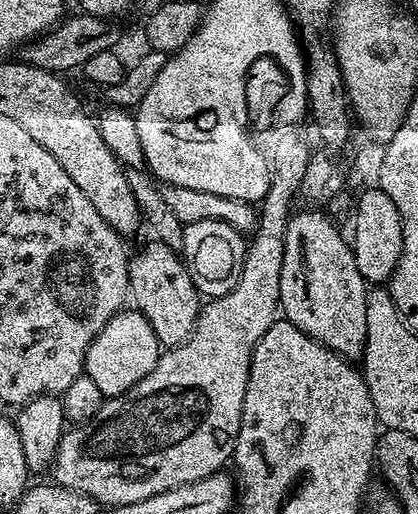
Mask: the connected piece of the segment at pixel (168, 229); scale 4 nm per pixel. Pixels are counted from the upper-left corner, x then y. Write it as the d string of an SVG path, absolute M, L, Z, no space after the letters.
M107 106L106 111L97 112L96 122L100 129L100 137L104 137L104 145L108 145L108 149L117 157L119 163L127 170L128 185L132 185L132 193L136 197L136 205L142 214L142 223L150 226L150 231L155 240L169 247L178 249L182 246L182 228L184 224L176 217L176 213L172 213L172 209L168 209L168 205L164 202L159 186L155 180L151 178L145 170L133 171L132 167L142 167L144 160L142 150L140 149L140 133L136 133L136 121L134 115L129 110L121 107Z

